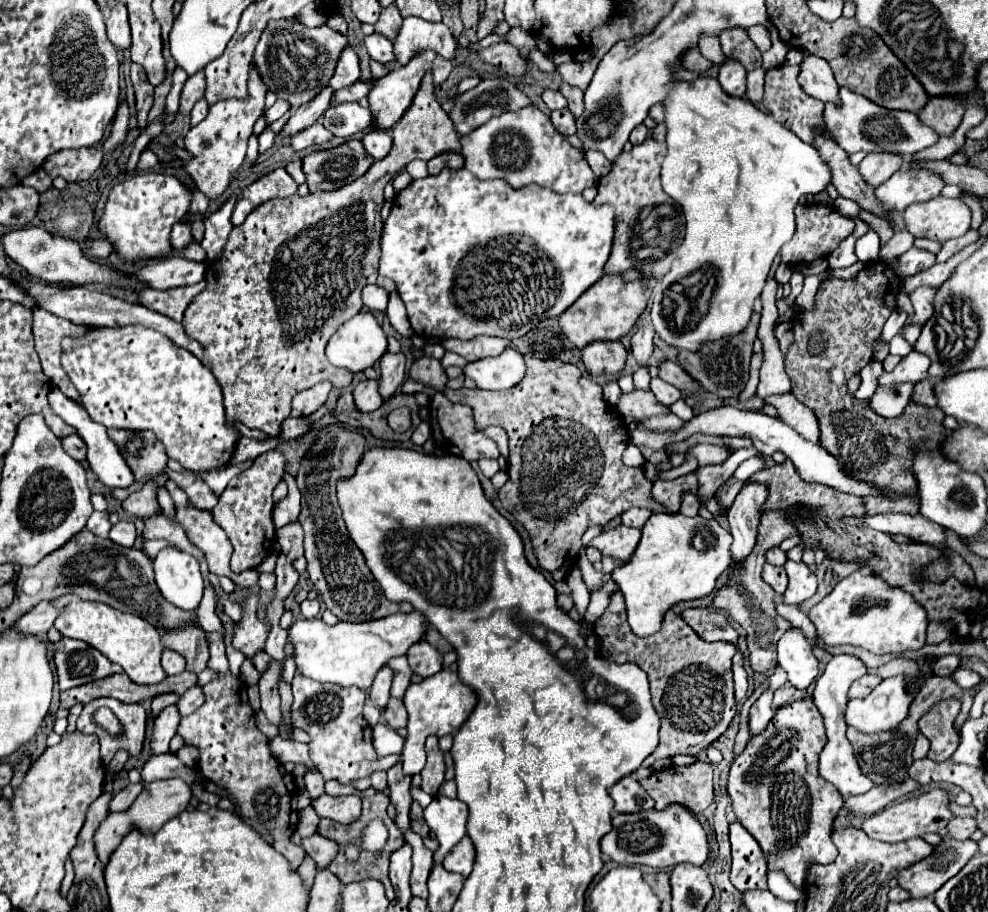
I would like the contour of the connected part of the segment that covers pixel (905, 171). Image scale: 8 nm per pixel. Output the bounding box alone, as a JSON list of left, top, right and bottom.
[876,166,944,212]

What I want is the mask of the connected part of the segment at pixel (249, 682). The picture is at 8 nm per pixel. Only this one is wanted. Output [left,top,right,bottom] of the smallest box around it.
[240,660,260,686]

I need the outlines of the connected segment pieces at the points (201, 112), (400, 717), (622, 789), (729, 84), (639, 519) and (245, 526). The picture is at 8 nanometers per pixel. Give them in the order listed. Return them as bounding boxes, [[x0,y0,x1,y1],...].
[[192,98,210,126],[384,698,406,730],[608,776,654,814],[718,58,746,98],[622,508,654,528],[212,450,286,572]]

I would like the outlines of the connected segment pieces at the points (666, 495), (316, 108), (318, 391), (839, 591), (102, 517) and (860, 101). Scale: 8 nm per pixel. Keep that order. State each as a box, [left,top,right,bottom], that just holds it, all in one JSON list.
[[652,472,698,510],[282,86,334,138],[292,382,332,418],[808,570,928,654],[86,512,112,538],[826,88,938,158]]

